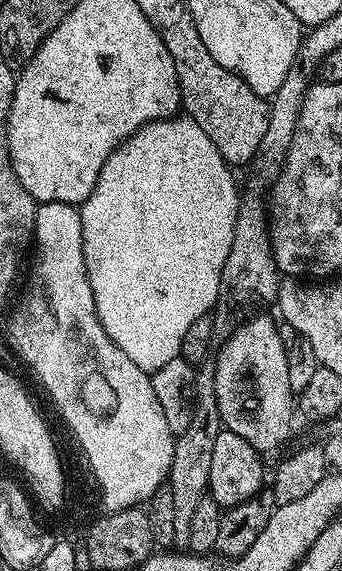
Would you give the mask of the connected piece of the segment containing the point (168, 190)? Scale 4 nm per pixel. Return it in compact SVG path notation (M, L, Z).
M170 116L139 127L126 142L122 142L103 164L91 196L79 207L83 226L83 260L87 276L91 280L91 292L95 296L97 315L107 336L119 348L123 348L123 352L127 352L127 357L135 360L135 364L141 370L152 372L170 360L178 358L181 353L180 344L187 328L198 320L199 316L210 313L216 307L223 264L227 264L227 252L231 252L231 240L235 236L235 220L239 205L237 182L233 179L232 173L234 174L234 171L229 163L223 160L223 156L219 156L219 148L211 144L211 136L207 136L207 132L203 132L203 128L199 128L199 124L195 124L193 118Z

